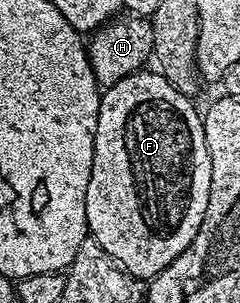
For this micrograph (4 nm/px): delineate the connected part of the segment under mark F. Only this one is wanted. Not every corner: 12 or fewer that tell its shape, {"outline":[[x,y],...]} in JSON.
{"outline":[[158,71],[99,98],[83,204],[136,279],[193,243],[200,110]]}

